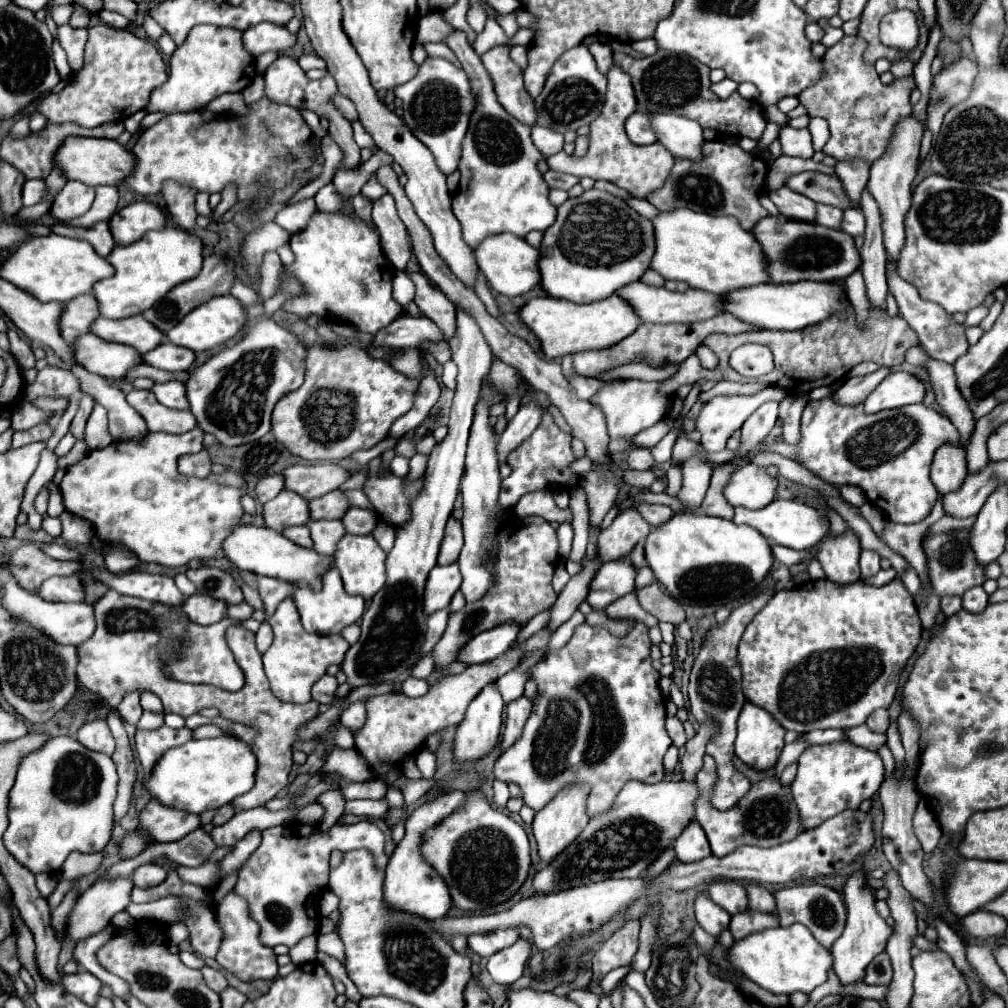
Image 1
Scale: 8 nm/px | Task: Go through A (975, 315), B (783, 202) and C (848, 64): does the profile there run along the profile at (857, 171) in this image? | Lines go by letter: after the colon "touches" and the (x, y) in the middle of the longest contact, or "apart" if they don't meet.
A: apart
B: apart
C: touches (856, 158)

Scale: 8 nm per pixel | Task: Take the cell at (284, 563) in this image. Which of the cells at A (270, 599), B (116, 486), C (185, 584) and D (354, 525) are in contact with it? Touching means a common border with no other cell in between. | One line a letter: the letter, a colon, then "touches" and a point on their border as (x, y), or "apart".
A: touches (278, 579)
B: touches (224, 540)
C: apart
D: apart

